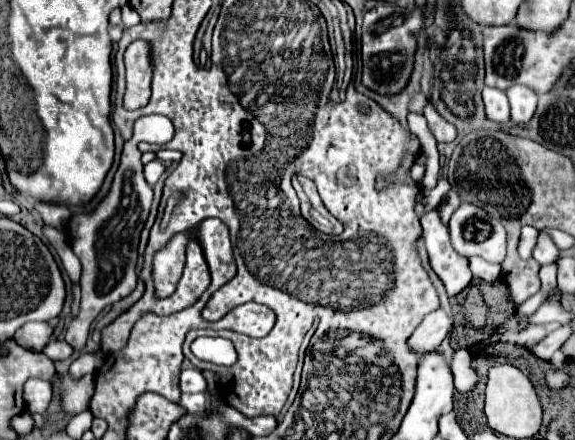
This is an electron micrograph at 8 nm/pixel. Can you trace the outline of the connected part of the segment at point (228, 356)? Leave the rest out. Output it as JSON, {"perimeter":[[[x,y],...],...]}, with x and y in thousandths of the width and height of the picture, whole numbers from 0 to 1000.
{"perimeter":[[[343,766],[332,780],[332,798],[343,816],[363,820],[374,830],[405,830],[412,820],[412,802],[402,775],[388,766]]]}

